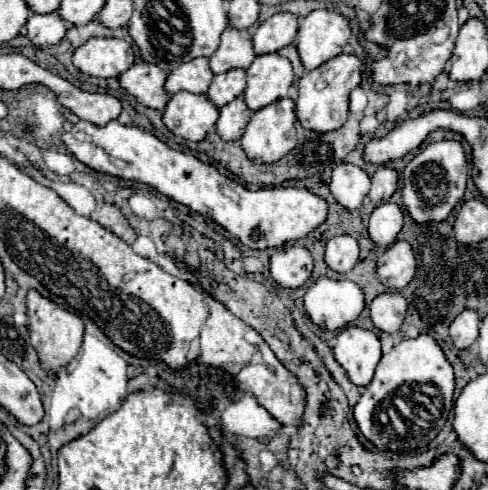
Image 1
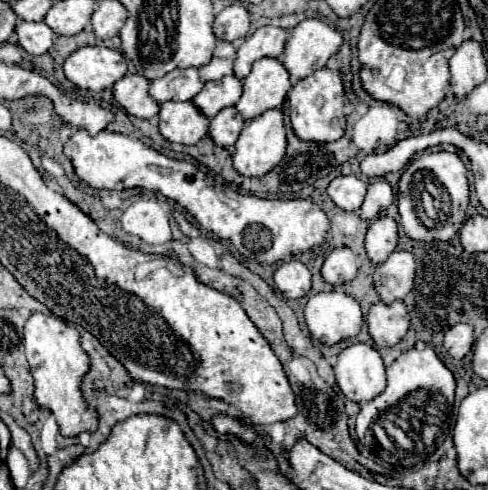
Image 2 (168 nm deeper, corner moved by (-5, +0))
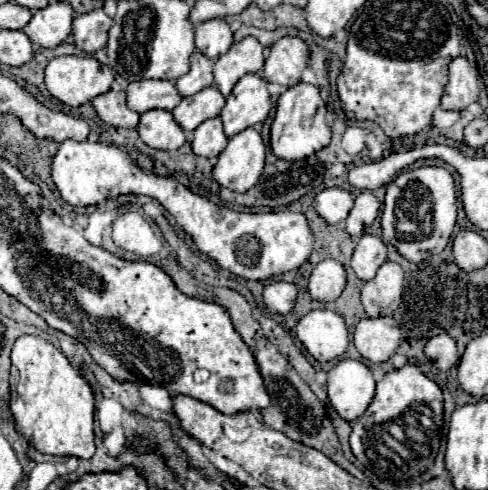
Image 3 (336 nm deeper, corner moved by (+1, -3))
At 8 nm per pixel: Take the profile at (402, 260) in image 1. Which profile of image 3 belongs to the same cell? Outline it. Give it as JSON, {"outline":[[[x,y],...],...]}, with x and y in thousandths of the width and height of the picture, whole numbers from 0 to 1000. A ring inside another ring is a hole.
{"outline":[[[787,535],[775,559],[746,576],[742,620],[758,649],[799,645],[824,616],[828,596],[828,551],[811,535]]]}

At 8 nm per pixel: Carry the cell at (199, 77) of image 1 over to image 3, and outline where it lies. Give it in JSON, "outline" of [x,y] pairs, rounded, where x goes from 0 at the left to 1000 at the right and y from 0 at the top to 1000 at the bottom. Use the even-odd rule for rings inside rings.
{"outline":[[[283,163],[266,167],[258,180],[262,216],[291,233],[316,220],[352,224],[369,212],[373,196],[361,184],[361,163]]]}

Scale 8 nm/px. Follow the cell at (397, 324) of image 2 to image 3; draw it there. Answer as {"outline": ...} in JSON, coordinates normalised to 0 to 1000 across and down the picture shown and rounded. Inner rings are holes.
{"outline":[[[803,645],[738,653],[725,673],[725,702],[750,735],[795,735],[820,702],[820,673],[811,653]]]}

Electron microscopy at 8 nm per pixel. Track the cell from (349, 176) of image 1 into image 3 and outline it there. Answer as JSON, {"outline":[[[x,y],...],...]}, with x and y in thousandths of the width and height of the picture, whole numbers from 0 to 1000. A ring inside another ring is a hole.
{"outline":[[[668,384],[648,396],[639,420],[672,457],[697,457],[717,437],[725,400],[705,384]]]}

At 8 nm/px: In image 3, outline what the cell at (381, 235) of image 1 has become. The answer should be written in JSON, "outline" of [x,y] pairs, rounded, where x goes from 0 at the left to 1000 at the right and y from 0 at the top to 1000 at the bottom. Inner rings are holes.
{"outline":[[[746,478],[730,498],[721,522],[725,559],[746,576],[762,571],[762,563],[770,563],[770,551],[787,535],[791,535],[791,498],[766,478]]]}

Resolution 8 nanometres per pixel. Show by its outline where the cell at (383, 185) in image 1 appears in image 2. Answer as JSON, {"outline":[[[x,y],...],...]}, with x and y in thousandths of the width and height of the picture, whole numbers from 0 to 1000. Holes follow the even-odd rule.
{"outline":[[[779,361],[779,365],[766,365],[754,382],[754,394],[750,394],[750,406],[738,422],[738,443],[750,447],[750,451],[762,451],[770,443],[779,443],[807,410],[807,394],[803,394],[803,382]]]}

